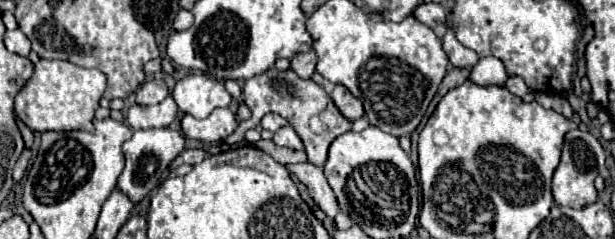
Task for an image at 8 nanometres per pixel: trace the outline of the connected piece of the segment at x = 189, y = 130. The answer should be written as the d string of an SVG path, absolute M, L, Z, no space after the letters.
M217 108L205 120L193 118L189 114L185 114L185 118L181 120L181 128L187 134L187 138L199 140L203 144L221 142L223 138L233 134L237 126L239 126L237 116L229 108Z

